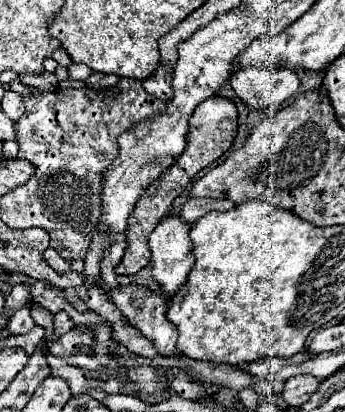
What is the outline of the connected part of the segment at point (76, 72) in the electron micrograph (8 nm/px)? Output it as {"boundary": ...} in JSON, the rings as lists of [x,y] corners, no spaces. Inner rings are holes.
{"boundary":[[[72,63],[68,66],[69,76],[73,80],[85,81],[93,71],[84,64]]]}

